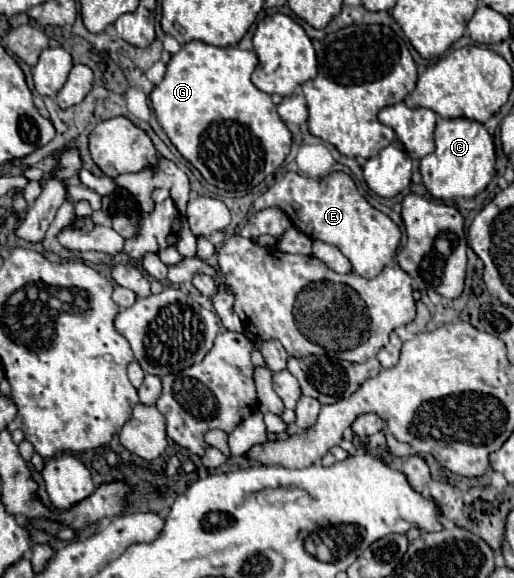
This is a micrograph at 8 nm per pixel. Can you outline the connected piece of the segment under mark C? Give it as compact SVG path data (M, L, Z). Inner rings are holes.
M439 118L435 128L435 152L421 160L425 188L439 200L471 198L487 188L495 176L495 146L487 128L477 120Z

